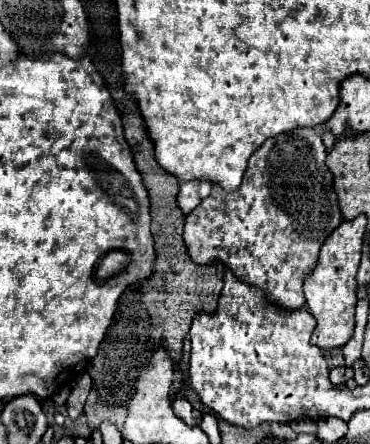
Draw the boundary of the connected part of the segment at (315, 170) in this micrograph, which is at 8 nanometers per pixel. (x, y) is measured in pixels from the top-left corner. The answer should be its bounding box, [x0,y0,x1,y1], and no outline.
[184,128,342,310]

